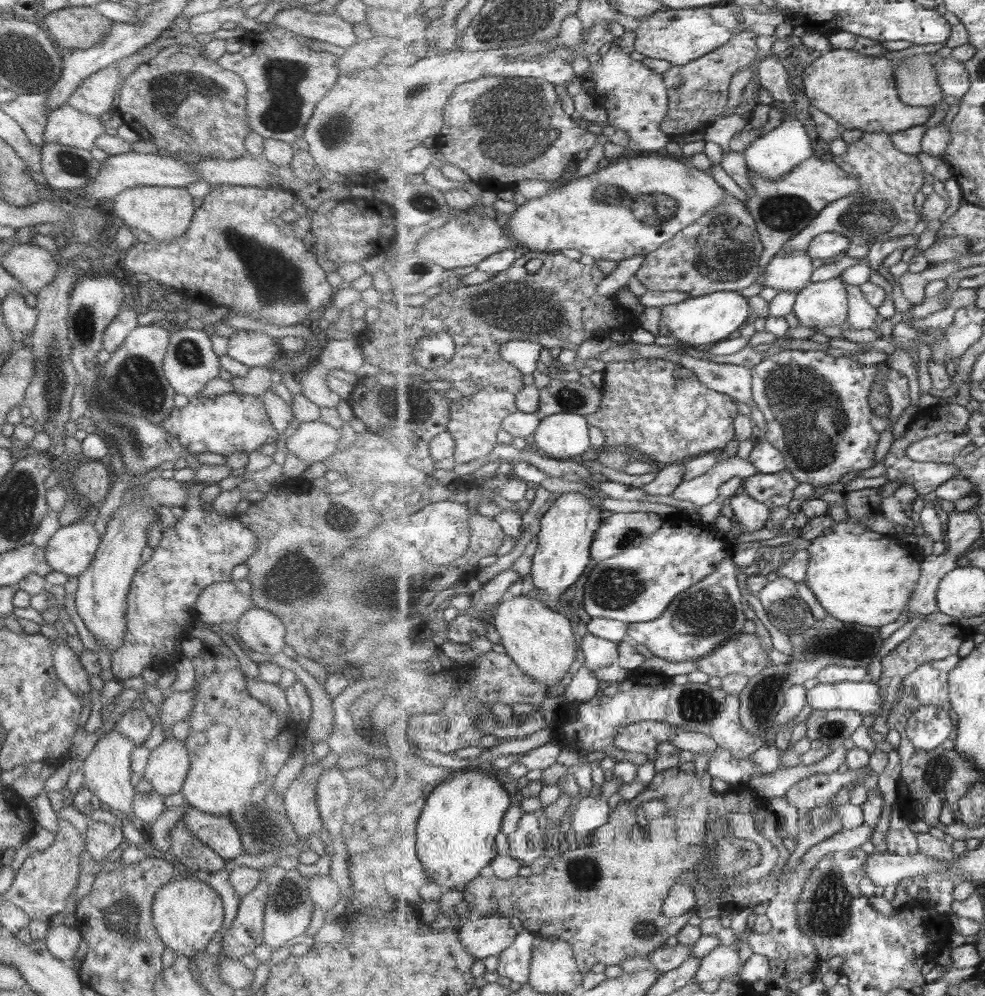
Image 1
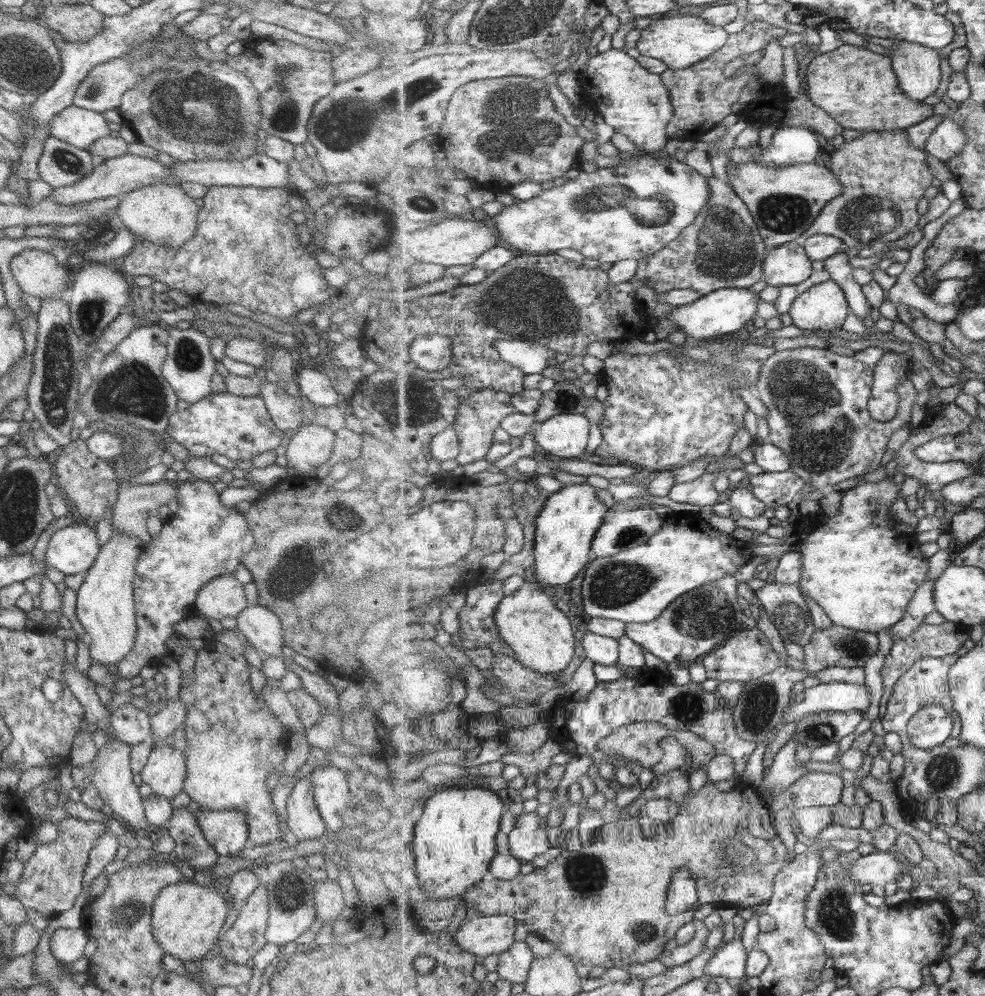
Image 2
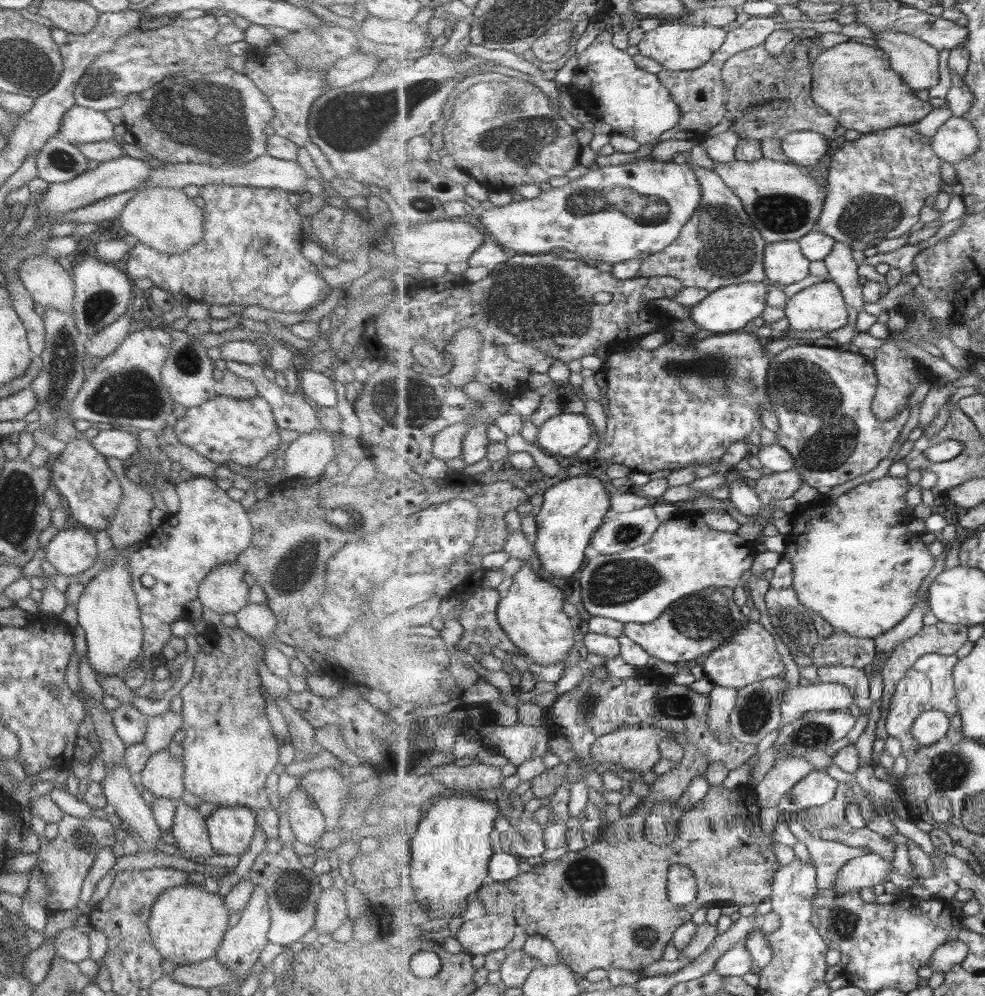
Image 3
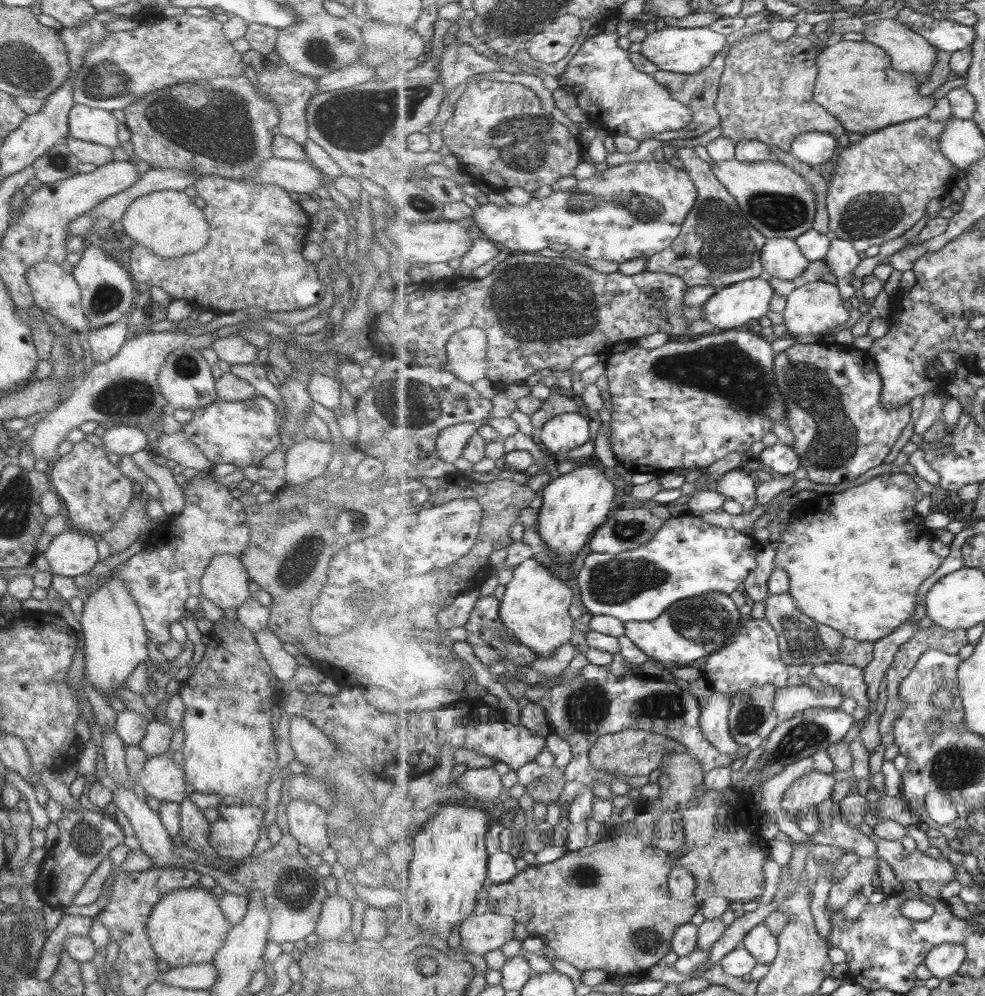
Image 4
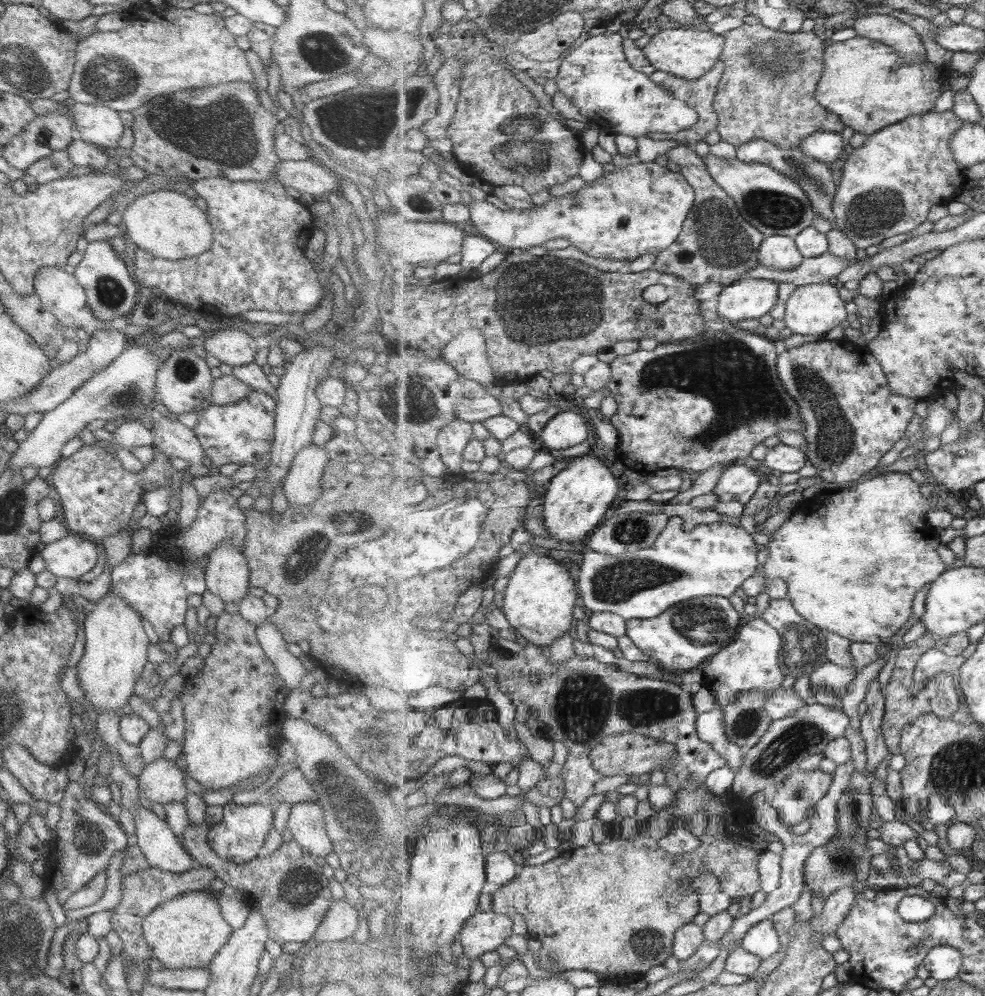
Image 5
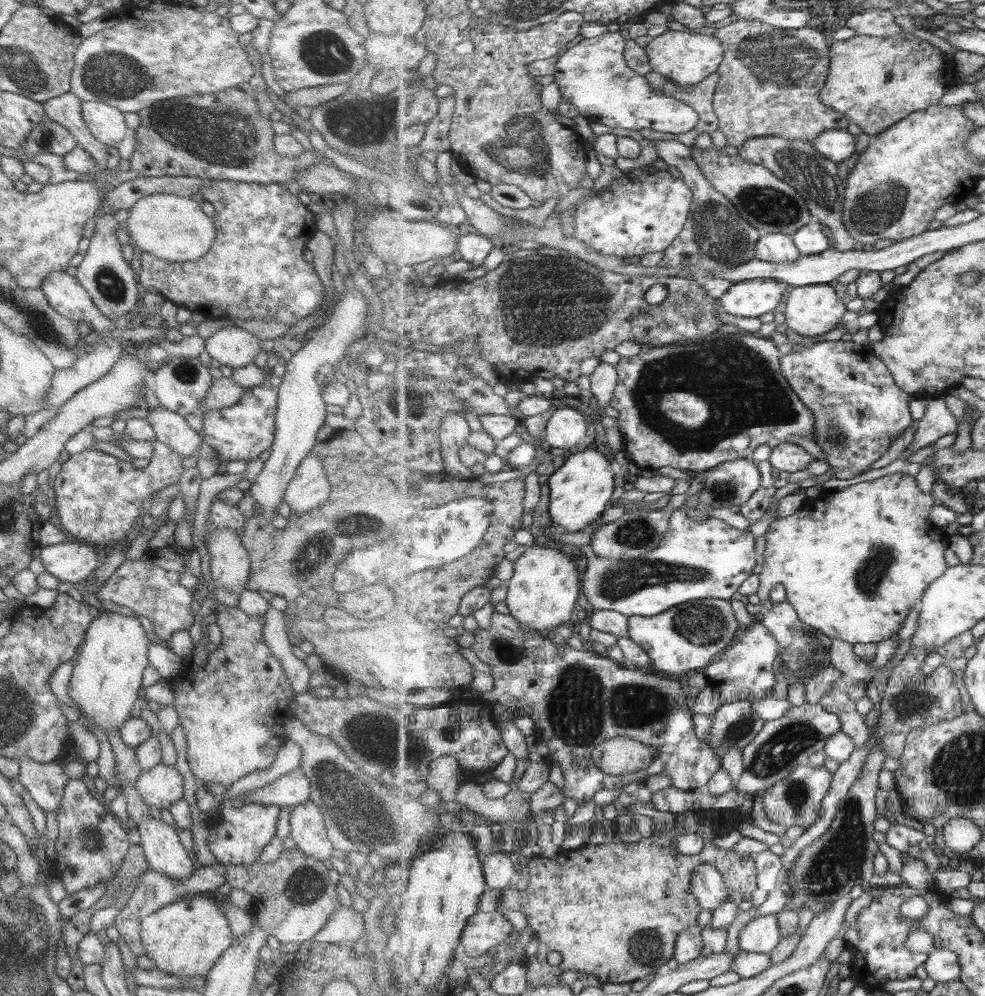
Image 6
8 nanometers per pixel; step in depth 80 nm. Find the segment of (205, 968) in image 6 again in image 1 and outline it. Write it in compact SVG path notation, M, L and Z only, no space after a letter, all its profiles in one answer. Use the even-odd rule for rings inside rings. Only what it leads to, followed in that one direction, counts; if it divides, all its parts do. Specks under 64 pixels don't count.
M176 876L174 880L161 885L150 904L153 928L167 950L173 954L192 958L202 952L213 934L220 930L223 920L223 905L219 895L207 884L191 876Z

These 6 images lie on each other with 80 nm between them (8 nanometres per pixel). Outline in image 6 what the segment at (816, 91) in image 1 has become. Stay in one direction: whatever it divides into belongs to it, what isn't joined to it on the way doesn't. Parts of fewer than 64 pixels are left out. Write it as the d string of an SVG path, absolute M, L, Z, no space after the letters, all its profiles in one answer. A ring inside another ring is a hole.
M907 32L895 38L855 35L845 41L834 41L829 68L829 77L821 95L823 104L844 112L849 122L873 138L914 112L940 104L947 90L955 86L959 78L950 56L935 48L931 42Z

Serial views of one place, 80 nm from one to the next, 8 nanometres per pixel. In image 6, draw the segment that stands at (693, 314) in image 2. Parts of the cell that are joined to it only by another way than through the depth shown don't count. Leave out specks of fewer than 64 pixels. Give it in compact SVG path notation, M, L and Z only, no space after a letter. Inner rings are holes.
M773 279L745 280L733 283L721 298L725 312L745 318L757 318L761 314L773 313L781 304L785 292L790 292L790 284Z

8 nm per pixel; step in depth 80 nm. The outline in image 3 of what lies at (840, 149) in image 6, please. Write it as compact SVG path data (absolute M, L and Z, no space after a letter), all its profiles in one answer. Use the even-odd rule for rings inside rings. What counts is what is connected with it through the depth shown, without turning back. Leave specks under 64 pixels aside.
M813 131L791 132L781 140L781 152L789 160L803 167L815 166L829 153L829 141L824 134Z

